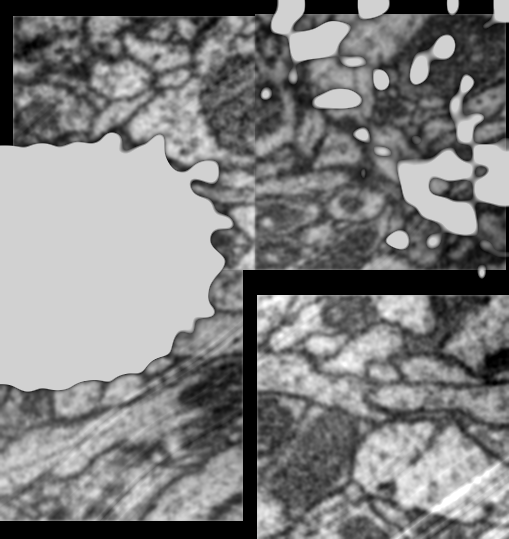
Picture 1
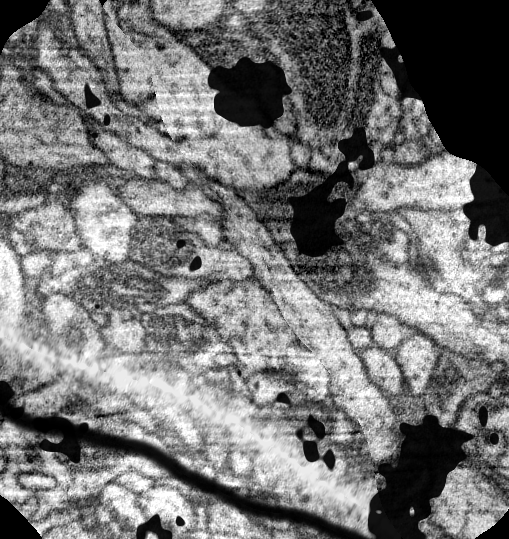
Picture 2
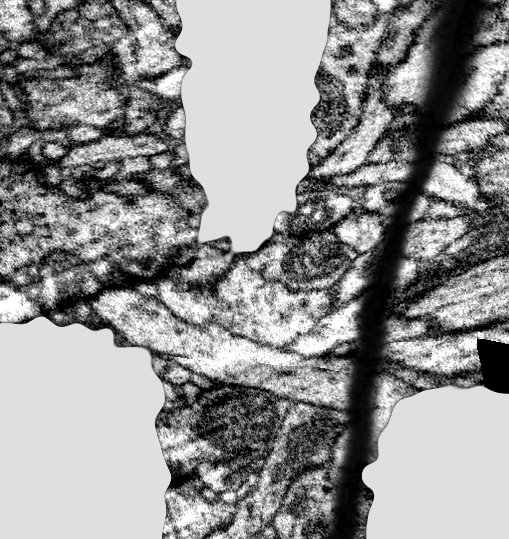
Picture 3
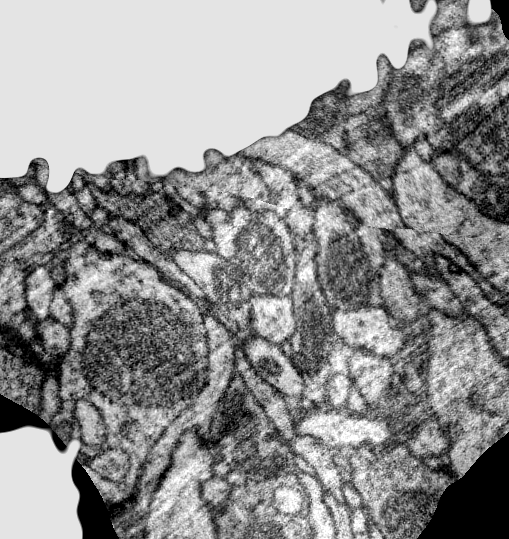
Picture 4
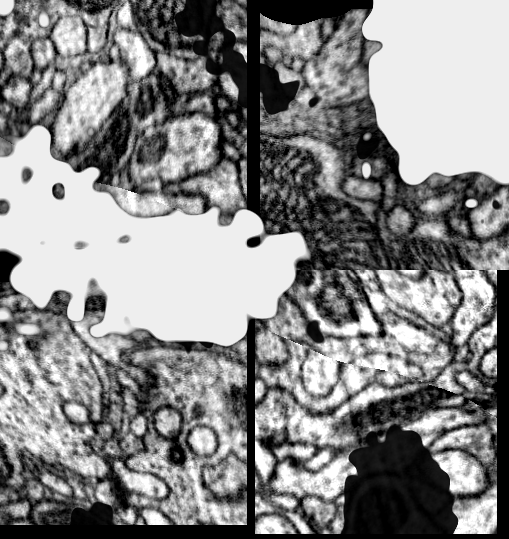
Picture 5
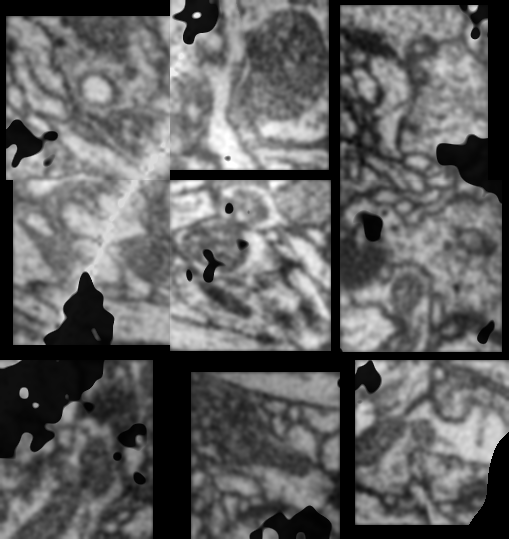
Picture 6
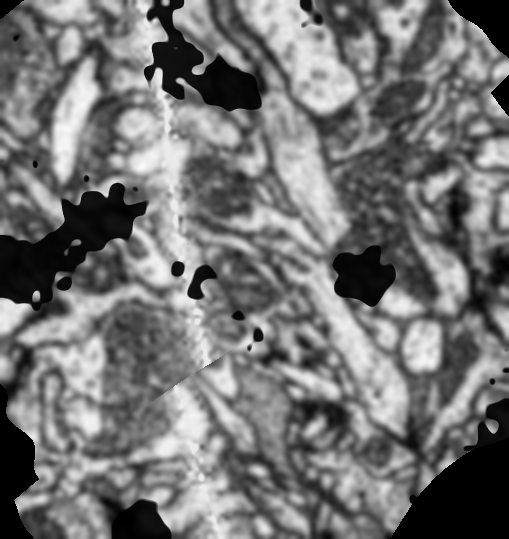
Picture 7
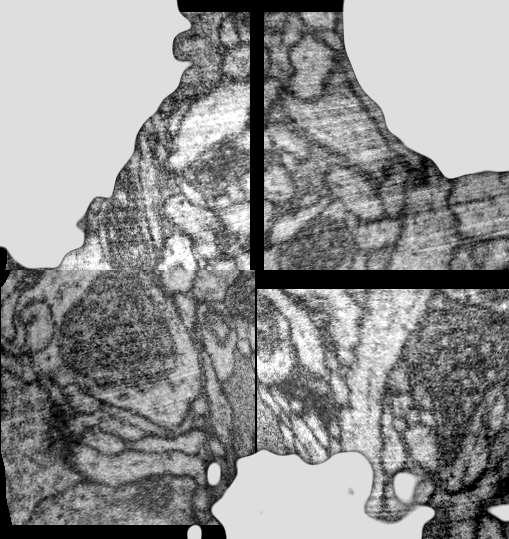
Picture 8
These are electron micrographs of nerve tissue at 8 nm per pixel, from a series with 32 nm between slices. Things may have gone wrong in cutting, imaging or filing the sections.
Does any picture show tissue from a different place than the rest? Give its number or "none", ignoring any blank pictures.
5

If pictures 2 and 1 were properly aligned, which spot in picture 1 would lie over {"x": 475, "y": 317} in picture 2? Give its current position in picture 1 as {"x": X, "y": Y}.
{"x": 47, "y": 473}

